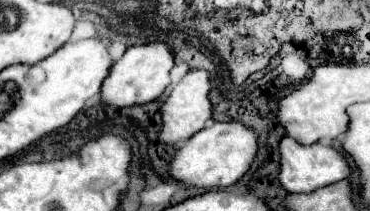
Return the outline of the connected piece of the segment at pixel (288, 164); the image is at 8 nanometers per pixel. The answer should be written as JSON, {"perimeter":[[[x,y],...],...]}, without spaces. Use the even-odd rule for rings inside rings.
{"perimeter":[[[285,137],[281,141],[281,173],[279,181],[281,187],[285,187],[289,193],[311,193],[317,187],[325,187],[331,183],[337,183],[341,179],[349,179],[353,173],[353,167],[347,159],[347,155],[339,149],[333,149],[329,145],[311,143],[301,145],[293,137]]]}

